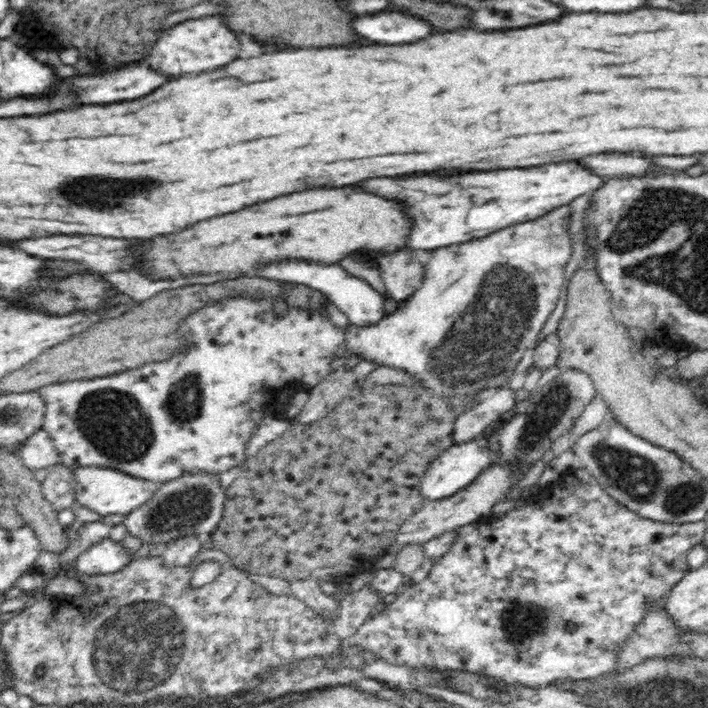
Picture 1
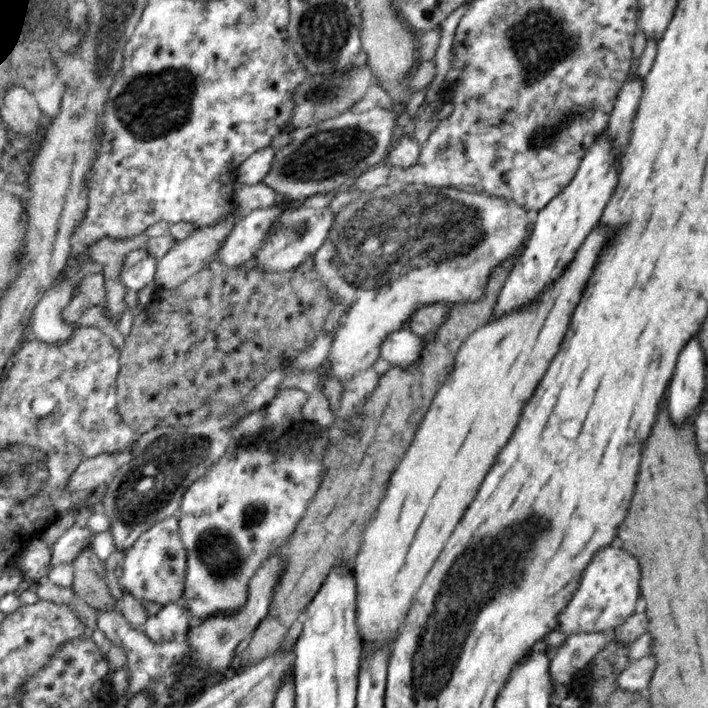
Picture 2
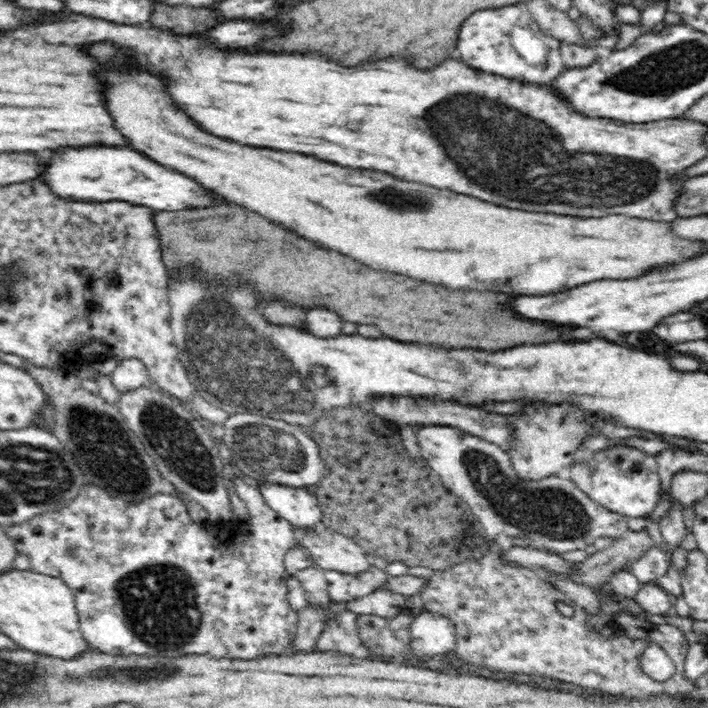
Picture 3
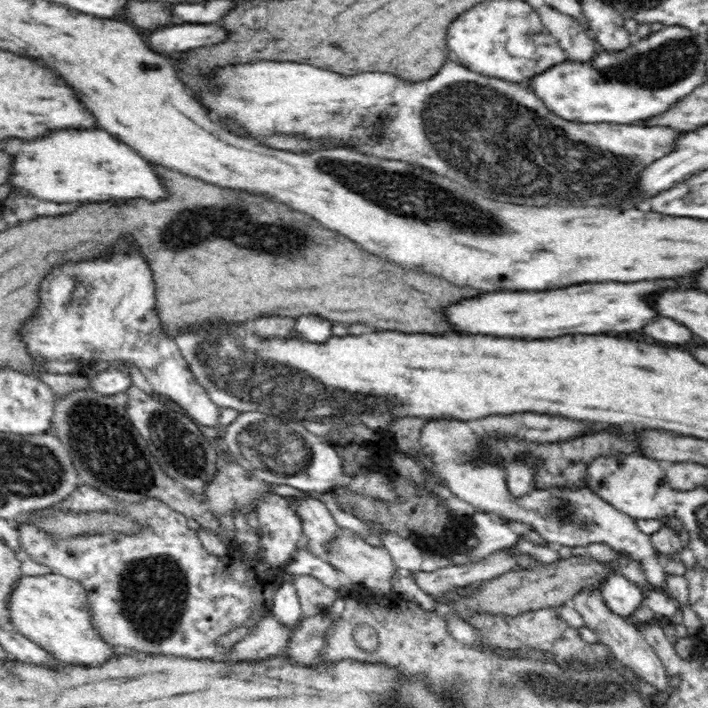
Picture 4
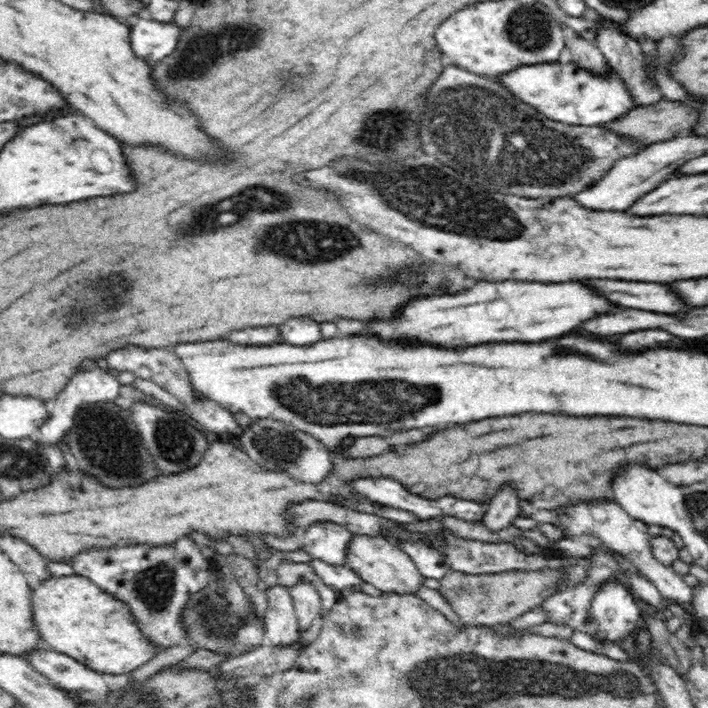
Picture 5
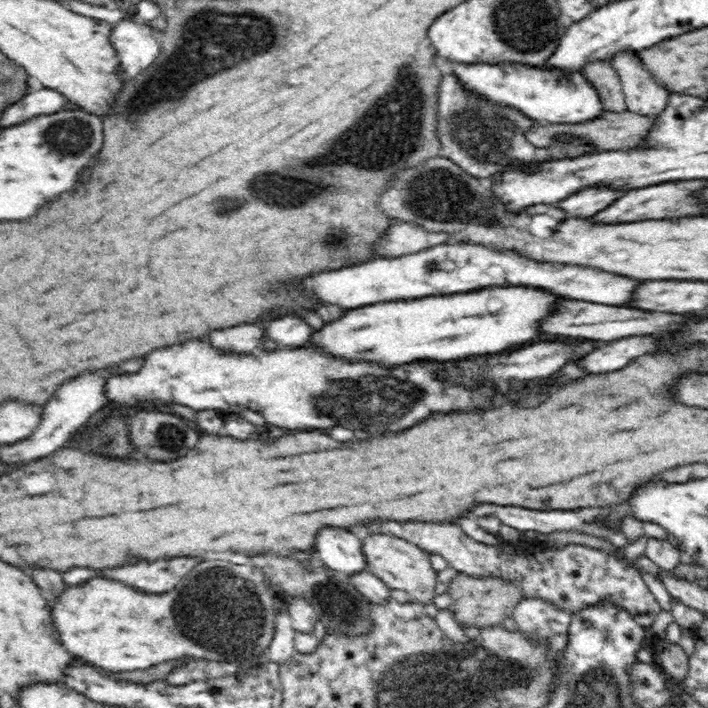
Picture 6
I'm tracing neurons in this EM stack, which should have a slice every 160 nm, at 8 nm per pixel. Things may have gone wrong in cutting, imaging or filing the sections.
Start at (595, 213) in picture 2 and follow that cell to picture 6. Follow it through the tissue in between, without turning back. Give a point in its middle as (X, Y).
(28, 165)

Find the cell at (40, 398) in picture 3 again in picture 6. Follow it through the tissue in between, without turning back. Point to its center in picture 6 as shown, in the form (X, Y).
(13, 421)

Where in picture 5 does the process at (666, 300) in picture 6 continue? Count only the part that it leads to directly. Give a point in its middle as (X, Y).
(698, 292)

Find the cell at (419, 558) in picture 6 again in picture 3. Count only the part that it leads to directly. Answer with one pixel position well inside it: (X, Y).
(331, 551)

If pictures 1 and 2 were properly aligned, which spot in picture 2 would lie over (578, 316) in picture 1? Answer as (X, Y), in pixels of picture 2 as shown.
(456, 150)

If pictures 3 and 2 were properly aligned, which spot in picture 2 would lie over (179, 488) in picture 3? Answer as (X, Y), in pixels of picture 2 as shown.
(277, 147)

